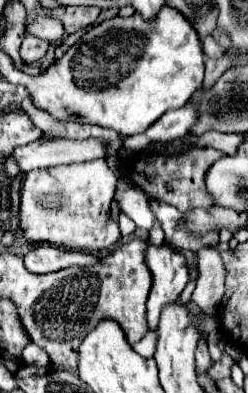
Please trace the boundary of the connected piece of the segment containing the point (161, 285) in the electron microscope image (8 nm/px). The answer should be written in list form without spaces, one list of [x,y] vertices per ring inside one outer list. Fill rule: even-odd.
[[[149,243],[145,251],[145,263],[151,271],[153,285],[147,299],[147,321],[149,329],[157,327],[157,319],[161,315],[161,307],[181,295],[189,281],[189,265],[187,257],[167,245],[155,247]]]

